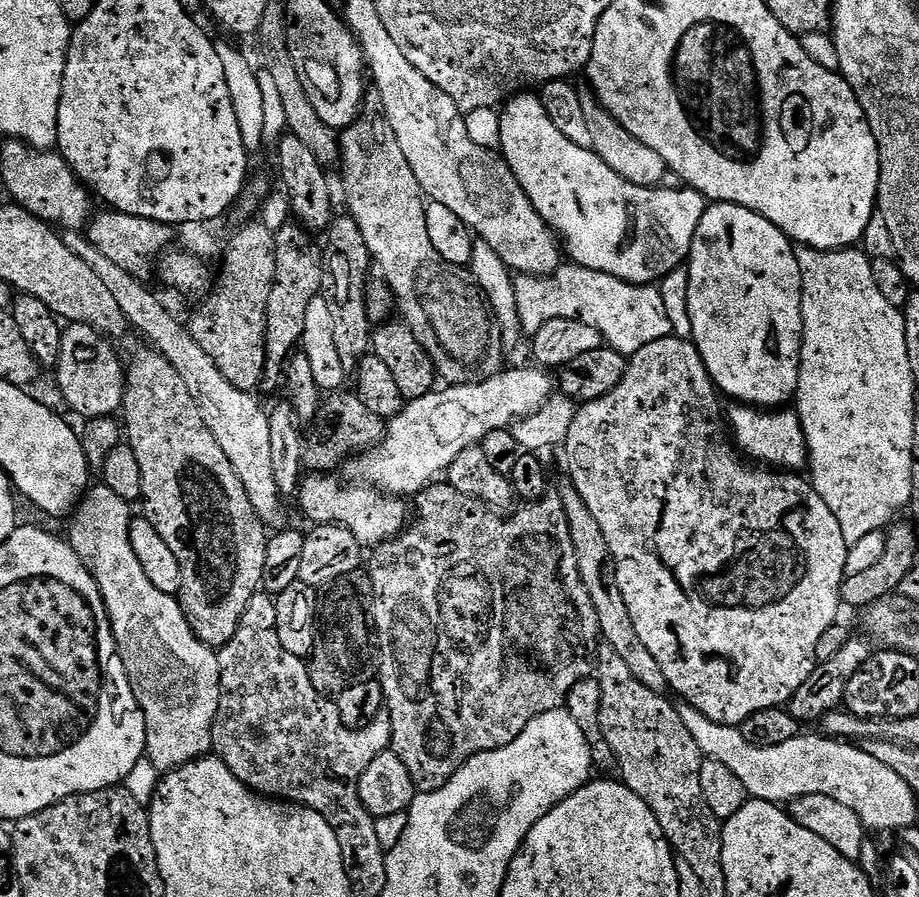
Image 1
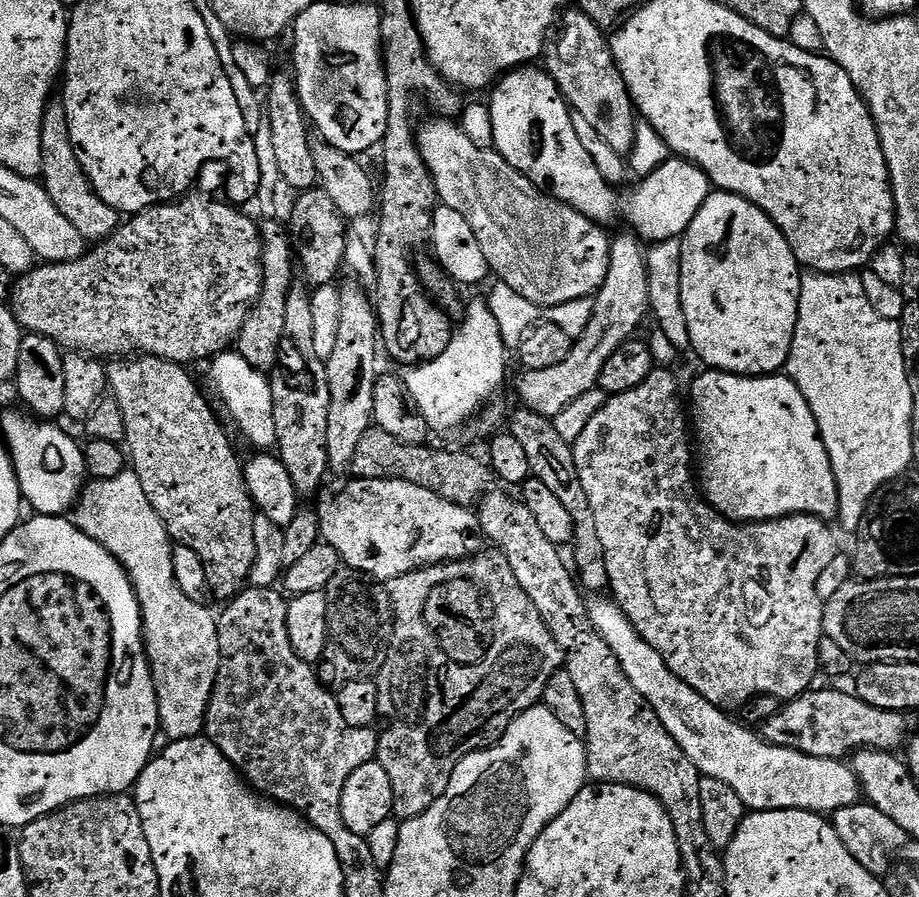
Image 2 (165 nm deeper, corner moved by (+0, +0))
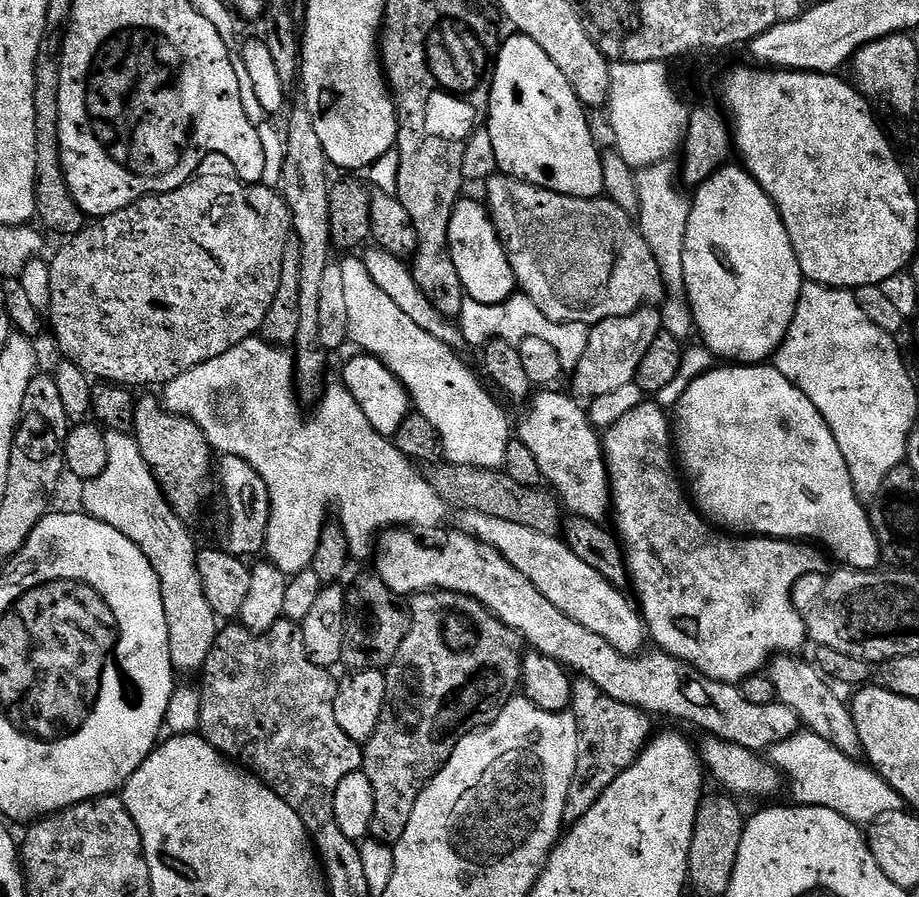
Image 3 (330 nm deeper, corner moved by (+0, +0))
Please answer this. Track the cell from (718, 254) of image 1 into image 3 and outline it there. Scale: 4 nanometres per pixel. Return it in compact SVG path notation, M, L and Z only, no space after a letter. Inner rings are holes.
M742 166L728 167L717 170L691 197L682 270L704 347L721 361L760 366L767 356L775 357L786 338L806 281L772 199Z

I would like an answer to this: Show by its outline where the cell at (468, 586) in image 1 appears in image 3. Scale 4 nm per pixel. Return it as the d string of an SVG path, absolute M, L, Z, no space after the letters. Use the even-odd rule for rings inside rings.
M417 592L410 600L410 611L412 613L412 625L402 642L398 646L398 654L393 658L386 669L388 678L388 705L384 707L382 718L376 727L376 733L368 739L364 749L364 767L362 771L366 778L370 778L370 786L374 786L374 818L370 822L371 839L381 840L384 844L395 845L406 834L406 825L410 823L410 814L414 814L414 802L418 802L420 791L433 780L446 766L450 754L458 746L462 737L469 732L483 728L485 724L492 724L502 714L502 710L508 705L508 701L517 695L522 684L524 674L524 653L526 645L520 635L513 628L508 628L497 616L485 610L476 599L468 595L460 595L457 592Z

